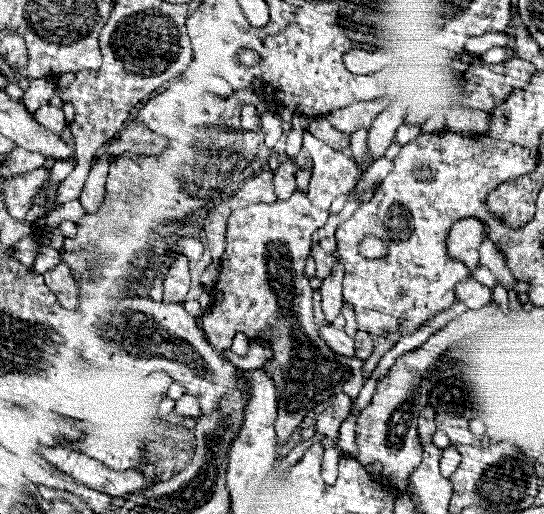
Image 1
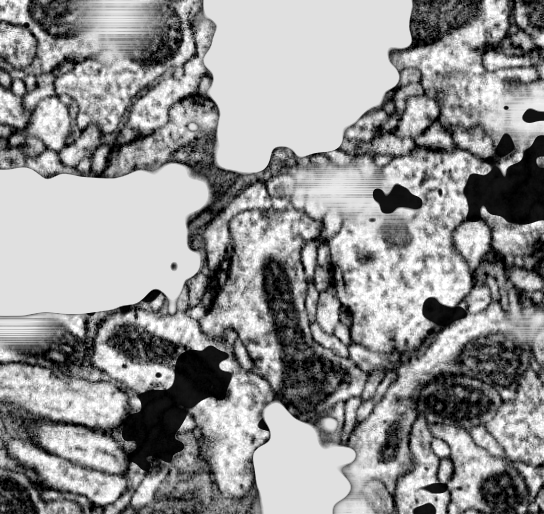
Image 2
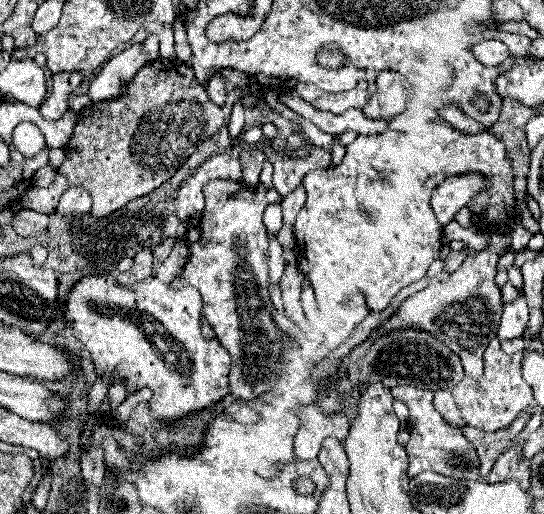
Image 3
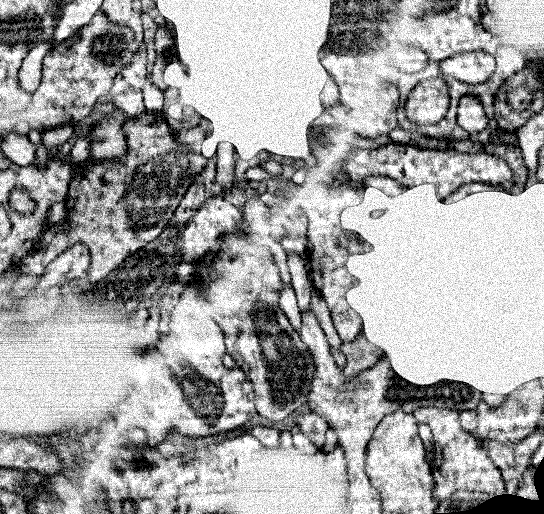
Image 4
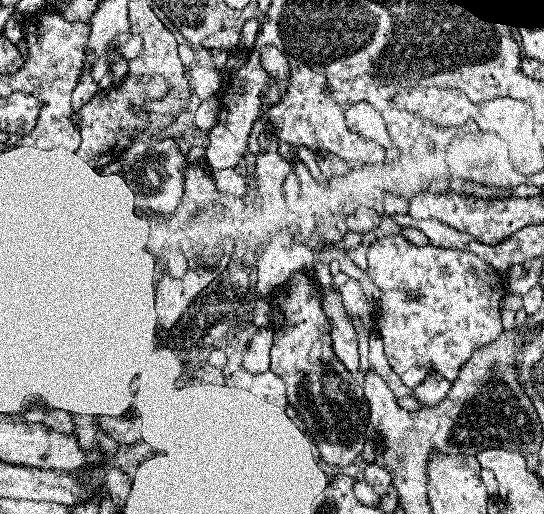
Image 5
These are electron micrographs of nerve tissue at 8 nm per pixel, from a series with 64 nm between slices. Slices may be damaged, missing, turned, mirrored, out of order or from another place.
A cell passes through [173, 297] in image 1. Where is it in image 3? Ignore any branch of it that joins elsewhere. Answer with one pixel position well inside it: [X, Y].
[142, 268]

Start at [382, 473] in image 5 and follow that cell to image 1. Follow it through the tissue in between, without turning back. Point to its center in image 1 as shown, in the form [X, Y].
[330, 422]

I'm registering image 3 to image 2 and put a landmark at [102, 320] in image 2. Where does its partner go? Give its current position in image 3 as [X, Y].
[63, 278]

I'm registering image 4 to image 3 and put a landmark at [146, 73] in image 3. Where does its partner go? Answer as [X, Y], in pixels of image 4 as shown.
[132, 125]

